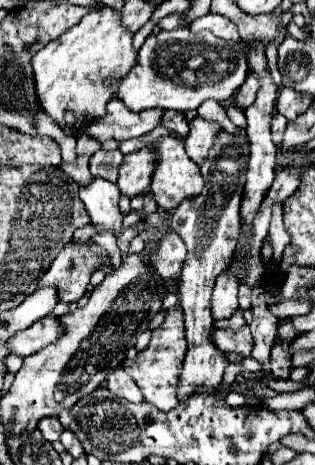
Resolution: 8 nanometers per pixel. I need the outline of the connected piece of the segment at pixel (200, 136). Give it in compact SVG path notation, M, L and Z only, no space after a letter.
M196 116L192 122L190 122L190 134L188 138L184 140L186 144L186 152L188 156L194 160L194 162L202 162L204 156L208 154L208 146L212 146L216 134L218 134L220 126L216 122L208 122L208 120L202 120L200 116Z

